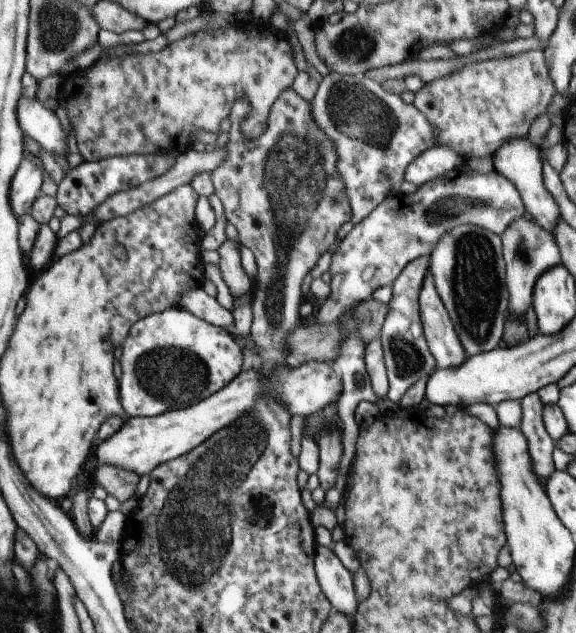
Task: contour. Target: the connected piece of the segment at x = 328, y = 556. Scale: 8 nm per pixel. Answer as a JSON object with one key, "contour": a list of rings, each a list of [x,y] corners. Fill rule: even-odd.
{"contour":[[[317,544],[315,550],[315,573],[333,610],[351,617],[357,611],[353,574],[340,562],[333,550]]]}

